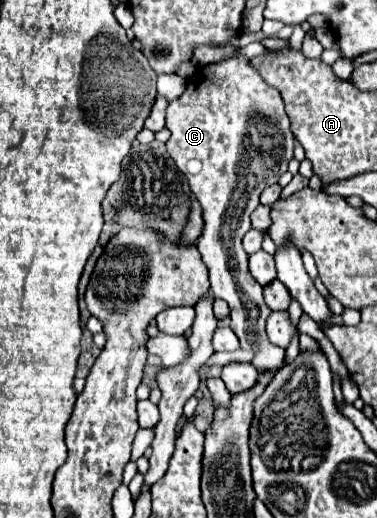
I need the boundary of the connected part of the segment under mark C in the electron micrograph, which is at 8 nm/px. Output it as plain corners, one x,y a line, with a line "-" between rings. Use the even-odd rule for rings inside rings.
232,57
196,69
184,95
168,105
166,127
172,133
166,143
168,155
186,175
202,205
204,229
196,247
208,267
210,291
228,303
230,329
238,335
240,347
254,353
250,363
258,371
278,371
284,365
284,349
270,343
266,335
266,319
272,311
262,299
262,287
248,271
242,237
252,227
250,215
260,203
260,193
278,183
292,157
292,131
280,93
248,65
246,57
-
256,115
264,117
268,125
248,129

